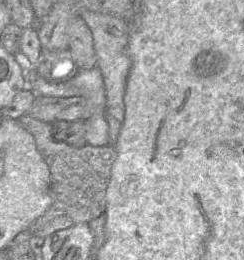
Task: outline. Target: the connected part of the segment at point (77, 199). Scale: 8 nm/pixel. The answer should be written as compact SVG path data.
M29 115L17 120L32 134L36 148L50 171L50 189L53 202L46 212L28 228L32 236L46 238L49 235L80 223L89 224L105 213L106 190L110 181L112 165L116 159L114 147L93 147L89 144L76 148L65 142L57 142L52 136L52 124Z

